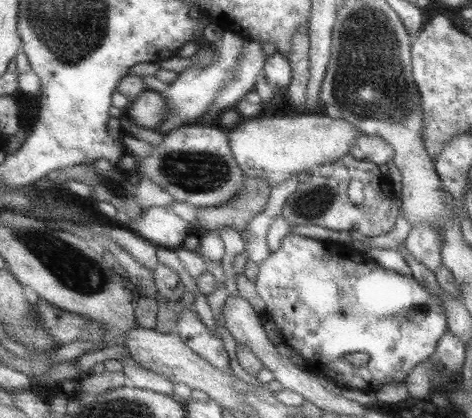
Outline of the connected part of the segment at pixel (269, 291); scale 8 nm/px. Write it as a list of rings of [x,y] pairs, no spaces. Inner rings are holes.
[[[289,233],[282,239],[280,248],[271,252],[268,258],[259,264],[258,272],[255,286],[265,302],[264,314],[277,324],[284,342],[302,355],[307,370],[318,372],[334,380],[339,387],[358,389],[364,394],[376,392],[383,384],[404,381],[417,364],[428,360],[435,354],[438,341],[447,332],[447,316],[444,314],[443,304],[437,294],[431,294],[428,289],[424,289],[424,285],[420,285],[420,282],[409,275],[400,275],[380,266],[374,259],[365,256],[363,252],[352,249],[352,245],[316,240],[298,233]],[[362,351],[369,354],[369,361],[366,365],[356,366],[343,359],[347,353]]]

